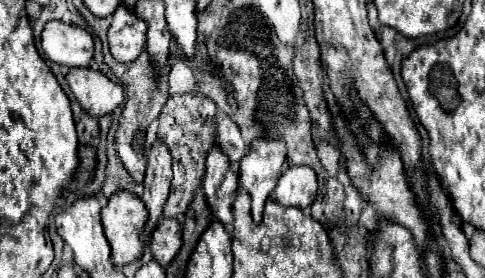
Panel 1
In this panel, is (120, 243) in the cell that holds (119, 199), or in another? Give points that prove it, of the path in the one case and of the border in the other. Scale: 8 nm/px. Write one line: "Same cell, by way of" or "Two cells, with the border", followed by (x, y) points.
Same cell, by way of (117, 219)

